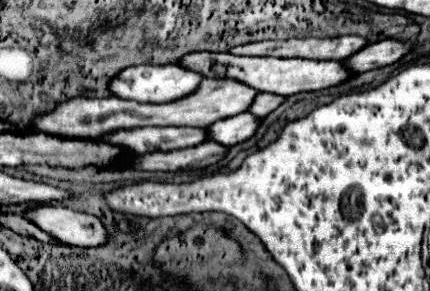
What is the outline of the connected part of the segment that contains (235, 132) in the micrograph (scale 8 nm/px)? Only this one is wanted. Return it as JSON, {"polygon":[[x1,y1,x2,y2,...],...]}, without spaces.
{"polygon":[[240,113,236,117,228,117,228,119,212,125,210,139,218,141,222,145,236,145,236,143,248,141,260,125,262,125,262,119,256,117,254,113]]}

